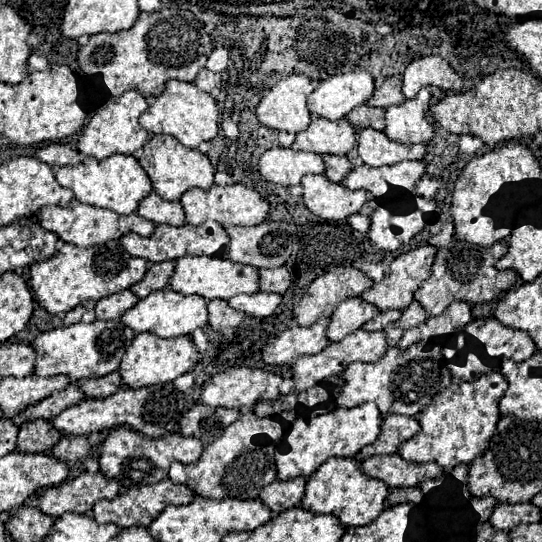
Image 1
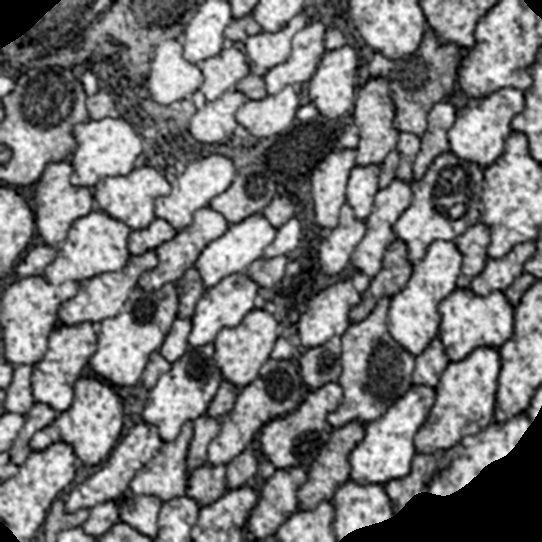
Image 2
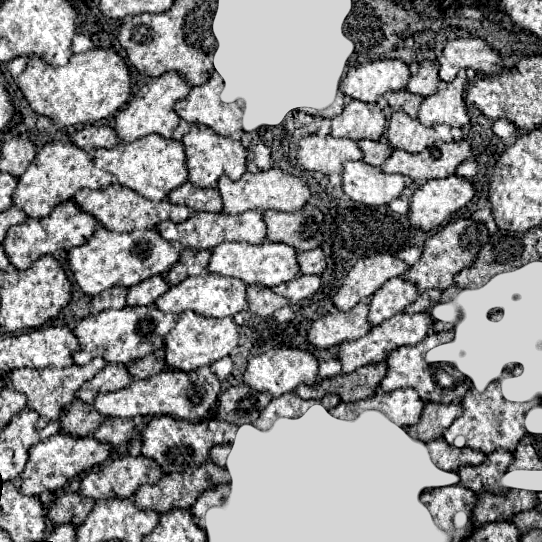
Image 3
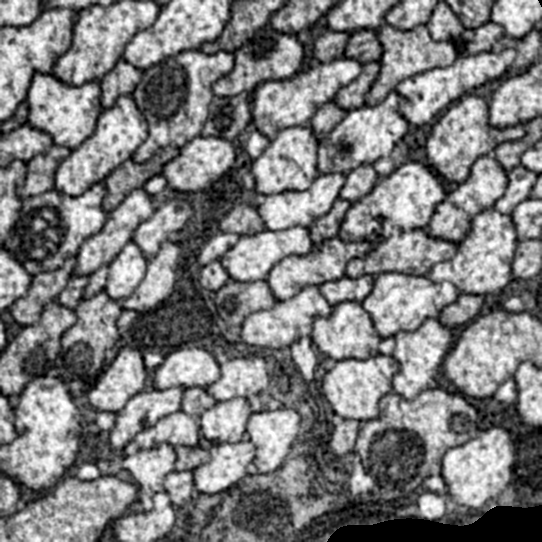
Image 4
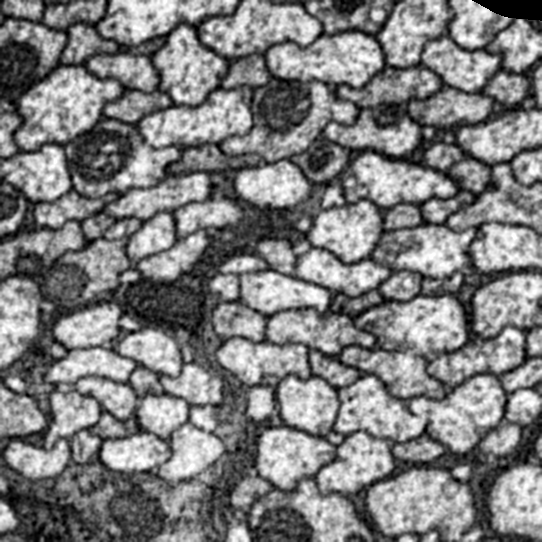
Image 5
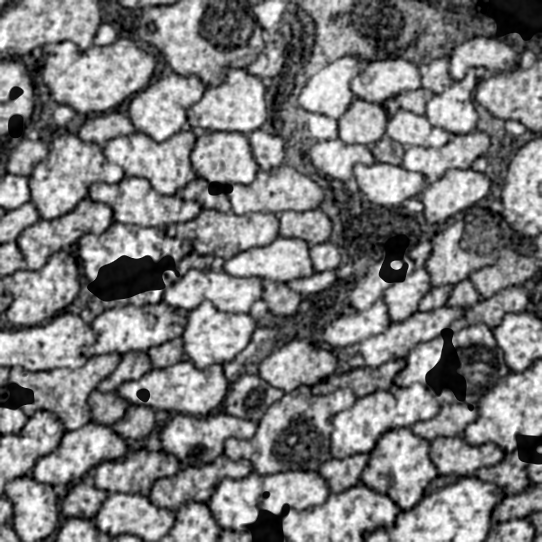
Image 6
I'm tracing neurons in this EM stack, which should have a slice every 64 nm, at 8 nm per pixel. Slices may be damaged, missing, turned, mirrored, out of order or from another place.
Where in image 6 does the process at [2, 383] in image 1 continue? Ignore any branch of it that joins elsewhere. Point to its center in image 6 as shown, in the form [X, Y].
[66, 392]

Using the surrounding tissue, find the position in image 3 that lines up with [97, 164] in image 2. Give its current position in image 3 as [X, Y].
[202, 108]

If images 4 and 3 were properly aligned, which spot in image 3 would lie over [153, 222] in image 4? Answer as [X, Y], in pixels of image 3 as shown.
[352, 333]

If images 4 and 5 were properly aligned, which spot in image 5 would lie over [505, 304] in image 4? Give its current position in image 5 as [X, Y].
[461, 466]

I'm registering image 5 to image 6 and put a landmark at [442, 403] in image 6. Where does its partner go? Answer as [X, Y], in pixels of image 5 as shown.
[131, 124]

